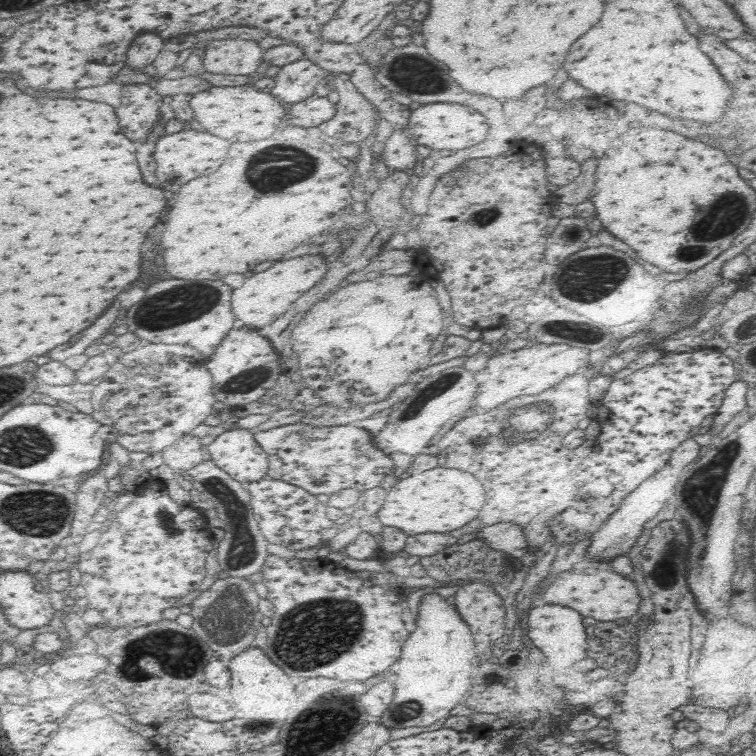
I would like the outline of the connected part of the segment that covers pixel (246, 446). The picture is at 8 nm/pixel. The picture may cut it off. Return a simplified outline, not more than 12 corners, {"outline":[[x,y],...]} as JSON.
{"outline":[[250,430],[208,431],[198,452],[238,482],[268,477]]}

